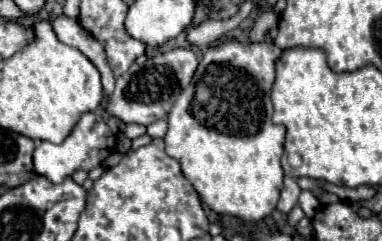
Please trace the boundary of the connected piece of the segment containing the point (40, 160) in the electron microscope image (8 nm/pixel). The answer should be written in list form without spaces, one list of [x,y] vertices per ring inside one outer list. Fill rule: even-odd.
[[[86,112],[80,116],[78,124],[74,126],[72,134],[62,142],[62,144],[52,144],[52,142],[38,142],[34,150],[34,170],[36,174],[48,178],[54,184],[64,182],[64,178],[70,178],[76,170],[92,170],[100,166],[114,150],[116,150],[116,134],[108,128],[102,116],[94,112]]]

